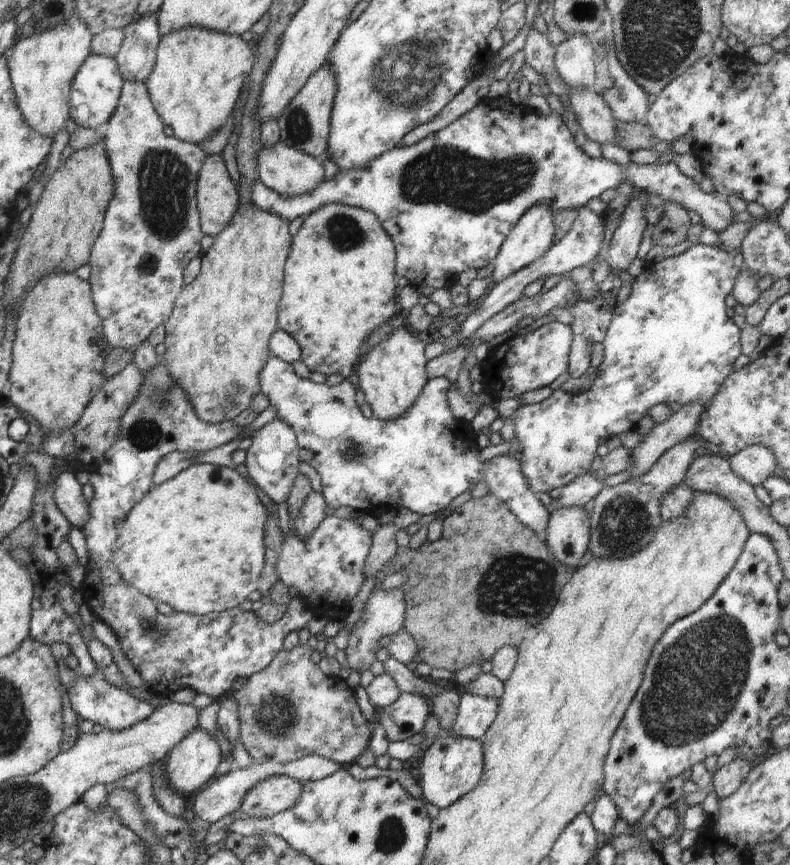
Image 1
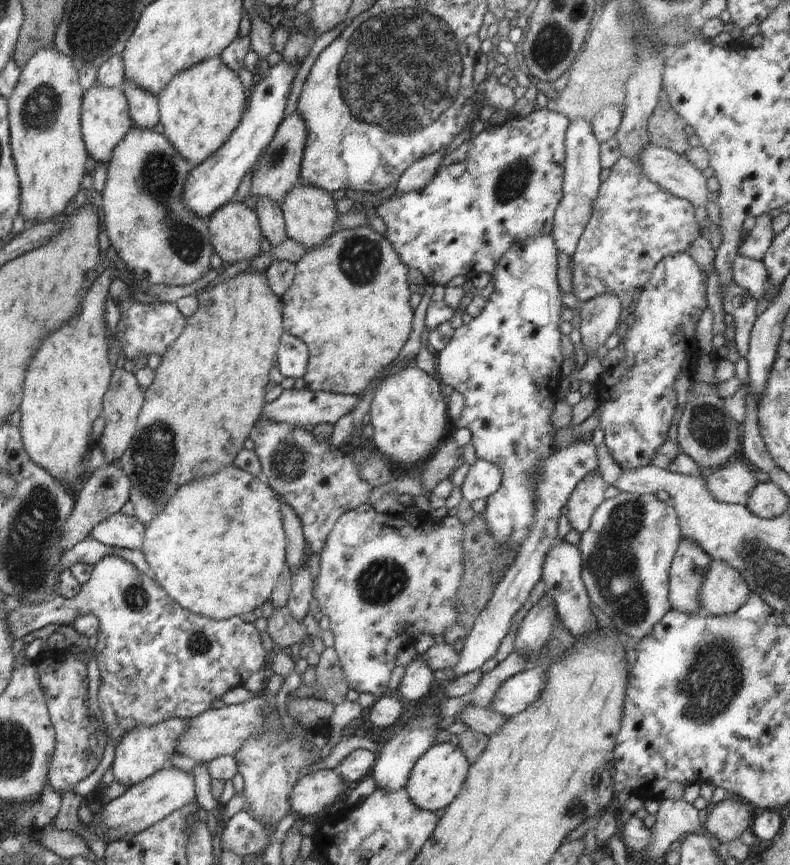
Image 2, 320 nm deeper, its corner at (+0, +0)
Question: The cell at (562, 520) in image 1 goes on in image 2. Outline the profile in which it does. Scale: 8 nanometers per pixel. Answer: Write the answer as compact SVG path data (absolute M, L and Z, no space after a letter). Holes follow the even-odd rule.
M596 468L584 476L566 502L568 508L566 517L572 529L582 533L590 527L591 519L597 509L607 504L604 492L608 487Z

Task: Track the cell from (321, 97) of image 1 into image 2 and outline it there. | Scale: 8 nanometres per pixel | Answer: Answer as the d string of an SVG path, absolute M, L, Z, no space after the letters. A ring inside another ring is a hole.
M295 110L283 120L276 134L274 134L274 140L268 144L268 148L262 152L262 156L260 156L258 162L254 164L250 199L245 201L246 204L254 209L254 202L256 202L258 198L264 198L264 196L266 196L266 198L270 198L272 202L276 202L278 206L282 205L284 196L292 190L292 186L294 186L300 178L306 140L308 140L306 122L302 120L302 116Z

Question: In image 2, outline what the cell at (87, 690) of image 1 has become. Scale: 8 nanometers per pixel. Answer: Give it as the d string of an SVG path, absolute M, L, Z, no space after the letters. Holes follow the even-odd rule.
M169 719L152 726L136 726L124 732L122 740L116 744L114 762L111 765L114 780L118 780L124 786L132 787L148 776L160 772L162 768L173 766L172 758L178 755L176 752L178 736L184 730L188 730L188 722L184 719Z

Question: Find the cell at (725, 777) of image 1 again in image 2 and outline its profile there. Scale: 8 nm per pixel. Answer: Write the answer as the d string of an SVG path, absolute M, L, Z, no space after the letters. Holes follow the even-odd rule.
M729 795L710 807L704 814L705 830L722 845L740 838L744 830L751 829L752 809L738 796Z

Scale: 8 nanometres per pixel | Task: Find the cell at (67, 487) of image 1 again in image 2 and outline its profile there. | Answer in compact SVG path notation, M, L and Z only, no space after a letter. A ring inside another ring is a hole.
M117 513L96 524L90 537L105 546L142 551L145 526L134 517Z

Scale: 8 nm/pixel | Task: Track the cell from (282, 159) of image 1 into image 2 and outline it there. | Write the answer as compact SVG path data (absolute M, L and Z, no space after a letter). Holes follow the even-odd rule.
M298 180L292 186L292 190L284 196L280 208L285 221L286 237L304 246L306 251L322 246L338 230L336 222L338 222L339 213L336 210L332 193L316 188L312 184L302 184L302 180Z

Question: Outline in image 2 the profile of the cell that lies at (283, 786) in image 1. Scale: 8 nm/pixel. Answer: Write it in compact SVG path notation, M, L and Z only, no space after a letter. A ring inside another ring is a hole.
M332 769L319 770L306 775L292 786L292 792L290 792L290 798L288 798L290 813L294 814L296 818L316 817L316 814L327 807L331 807L344 794L346 786L347 784L340 778L340 774Z

